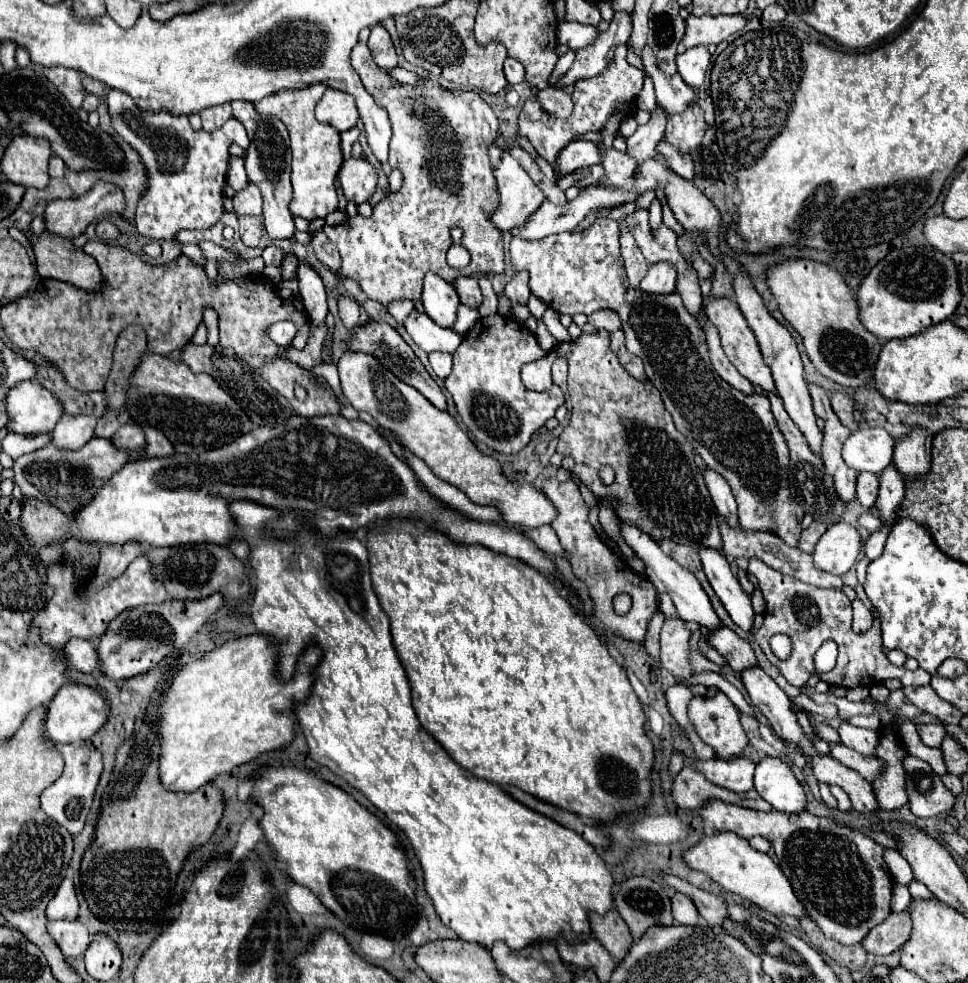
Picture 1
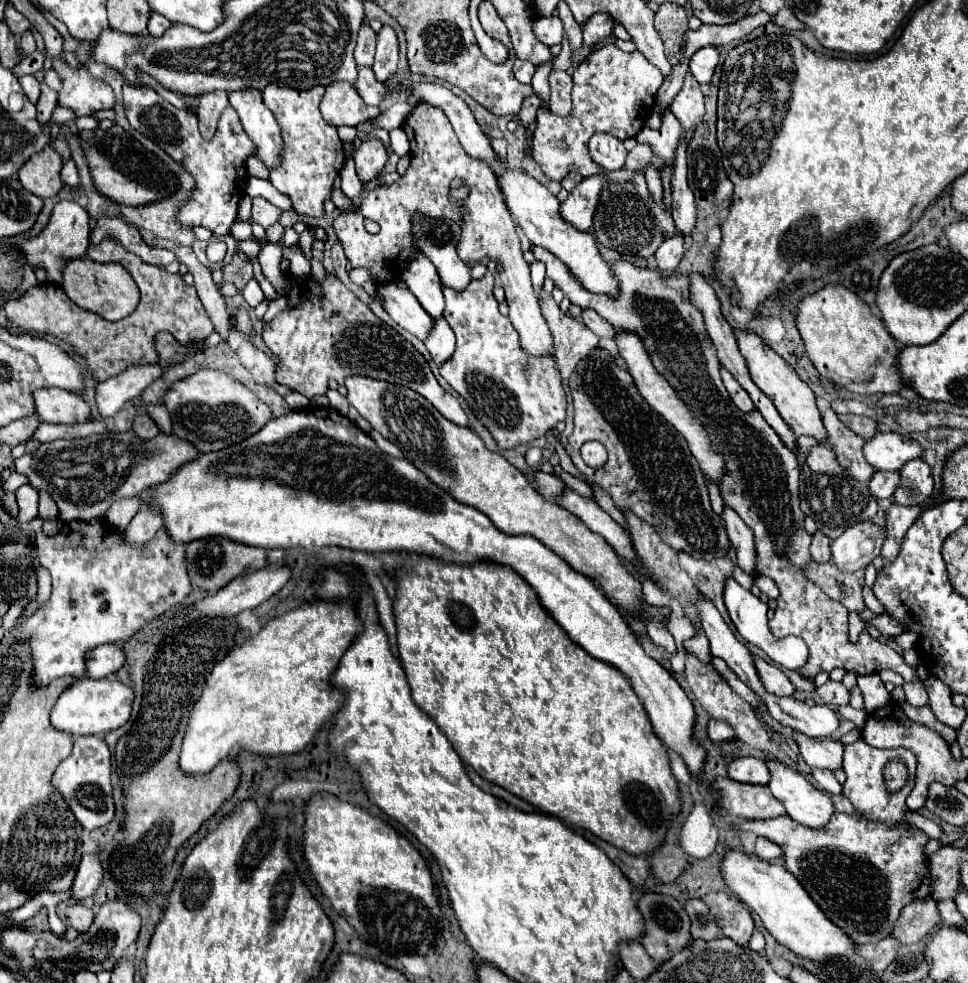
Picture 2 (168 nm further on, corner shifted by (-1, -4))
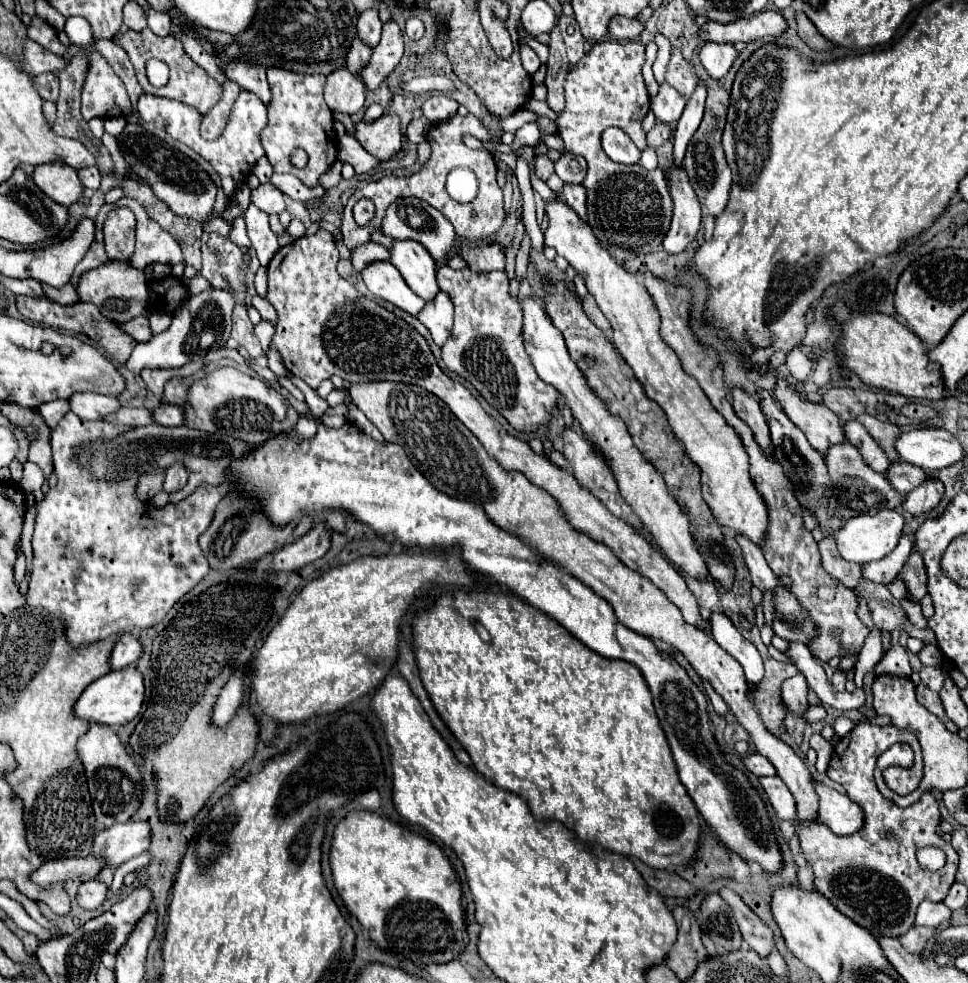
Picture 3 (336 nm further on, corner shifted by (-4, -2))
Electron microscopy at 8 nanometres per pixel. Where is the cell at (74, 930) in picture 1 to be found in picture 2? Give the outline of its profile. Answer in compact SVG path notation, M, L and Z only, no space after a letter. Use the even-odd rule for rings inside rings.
M73 903L67 907L67 925L73 927L79 935L87 933L93 923L93 911L81 903Z

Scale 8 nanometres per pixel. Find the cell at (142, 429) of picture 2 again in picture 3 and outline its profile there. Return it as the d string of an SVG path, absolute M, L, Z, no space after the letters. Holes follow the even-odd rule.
M162 403L158 409L154 409L154 421L164 427L180 427L184 425L184 409L180 405Z

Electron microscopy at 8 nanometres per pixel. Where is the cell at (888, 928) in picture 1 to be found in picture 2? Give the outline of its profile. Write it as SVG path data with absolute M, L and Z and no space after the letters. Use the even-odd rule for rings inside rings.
M931 897L927 899L917 899L911 901L909 905L903 907L891 937L899 941L901 945L913 945L919 943L921 939L927 937L927 933L941 921L935 901Z

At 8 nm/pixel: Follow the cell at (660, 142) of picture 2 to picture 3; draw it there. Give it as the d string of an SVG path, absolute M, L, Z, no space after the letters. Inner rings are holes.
M666 81L660 85L658 95L650 97L652 111L660 121L666 121L666 123L674 123L682 115L684 105L686 105L686 99Z

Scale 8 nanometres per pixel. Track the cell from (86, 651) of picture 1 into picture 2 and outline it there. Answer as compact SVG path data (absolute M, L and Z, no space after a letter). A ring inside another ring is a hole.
M99 645L87 653L85 669L87 677L103 679L113 675L125 663L125 655L117 645Z

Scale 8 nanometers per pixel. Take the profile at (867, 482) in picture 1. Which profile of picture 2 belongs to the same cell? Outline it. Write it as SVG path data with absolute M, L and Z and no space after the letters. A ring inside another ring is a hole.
M875 471L875 475L869 481L869 491L875 499L887 499L893 497L897 485L899 485L899 473Z

